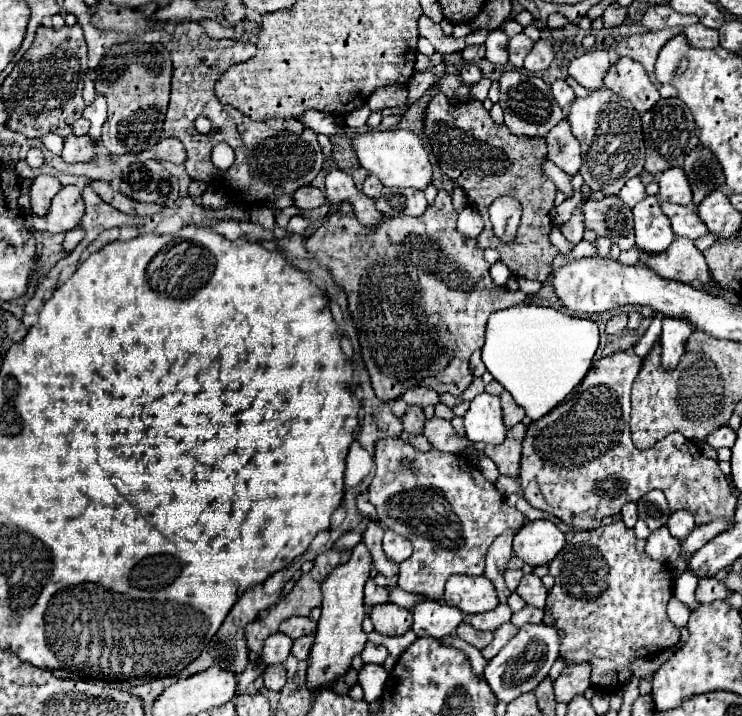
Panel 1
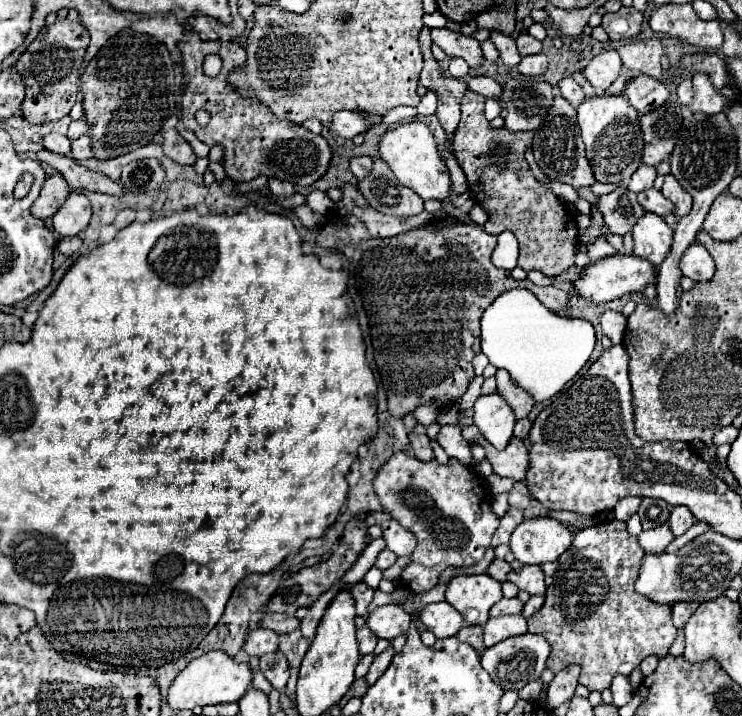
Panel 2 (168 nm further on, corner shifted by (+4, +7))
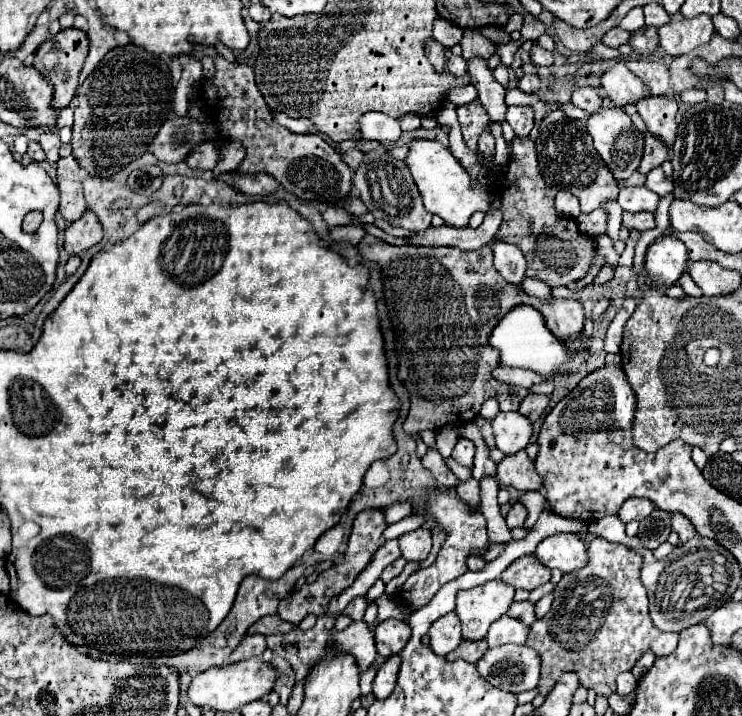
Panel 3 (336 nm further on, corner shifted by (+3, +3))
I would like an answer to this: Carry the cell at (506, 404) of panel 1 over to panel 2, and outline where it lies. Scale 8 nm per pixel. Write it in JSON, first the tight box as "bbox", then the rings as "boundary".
{"bbox":[496,371,534,419],"boundary":[[[498,371],[496,373],[496,379],[498,379],[498,393],[504,397],[504,401],[512,407],[514,411],[514,417],[516,419],[524,419],[532,407],[534,407],[534,401],[528,397],[528,393],[524,393],[522,389],[516,389],[516,385],[512,385],[508,373],[504,371]]]}

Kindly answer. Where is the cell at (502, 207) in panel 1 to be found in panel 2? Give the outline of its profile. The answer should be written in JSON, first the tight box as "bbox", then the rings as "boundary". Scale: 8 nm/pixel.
{"bbox":[316,213,568,417],"boundary":[[[332,213],[318,229],[316,243],[324,249],[336,249],[344,253],[346,261],[358,271],[356,291],[368,317],[374,361],[382,377],[388,409],[392,415],[402,417],[412,413],[414,407],[422,403],[436,403],[438,407],[450,405],[464,395],[468,383],[474,377],[470,361],[480,351],[480,317],[500,293],[522,287],[530,289],[552,311],[560,311],[568,305],[568,295],[564,291],[552,285],[536,287],[528,279],[514,281],[504,269],[494,267],[490,255],[496,247],[496,241],[498,237],[486,233],[482,227],[460,219],[448,219],[446,213],[438,213],[432,225],[416,227],[388,239],[370,237],[366,227],[354,215],[342,217]]]}

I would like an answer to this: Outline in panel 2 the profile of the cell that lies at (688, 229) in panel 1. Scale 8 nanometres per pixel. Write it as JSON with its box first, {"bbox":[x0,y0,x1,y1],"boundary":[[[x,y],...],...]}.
{"bbox":[638,189,674,215],"boundary":[[[646,189],[644,193],[638,193],[638,203],[646,209],[646,211],[652,211],[656,215],[674,215],[674,205],[672,201],[668,201],[662,191],[658,189]]]}

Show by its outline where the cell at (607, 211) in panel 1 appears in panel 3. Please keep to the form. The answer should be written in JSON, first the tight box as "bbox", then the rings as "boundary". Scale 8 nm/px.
{"bbox":[623,211,655,231],"boundary":[[[639,211],[639,213],[623,213],[623,225],[629,229],[637,231],[647,231],[655,227],[655,215],[649,211]]]}

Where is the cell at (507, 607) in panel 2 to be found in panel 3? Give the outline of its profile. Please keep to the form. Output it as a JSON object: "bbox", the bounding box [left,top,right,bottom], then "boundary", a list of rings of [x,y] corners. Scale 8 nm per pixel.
{"bbox":[509,601,537,625],"boundary":[[[521,601],[521,603],[513,603],[509,609],[509,615],[513,619],[523,621],[525,625],[531,625],[537,617],[535,617],[535,605],[531,601]]]}

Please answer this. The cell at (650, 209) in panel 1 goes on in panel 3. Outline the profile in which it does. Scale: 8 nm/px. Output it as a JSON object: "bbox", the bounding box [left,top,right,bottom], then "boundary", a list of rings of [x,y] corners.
{"bbox":[645,235,689,287],"boundary":[[[669,235],[657,239],[649,247],[645,257],[645,269],[649,277],[653,279],[653,283],[665,287],[675,285],[687,271],[687,265],[689,265],[687,247]]]}

